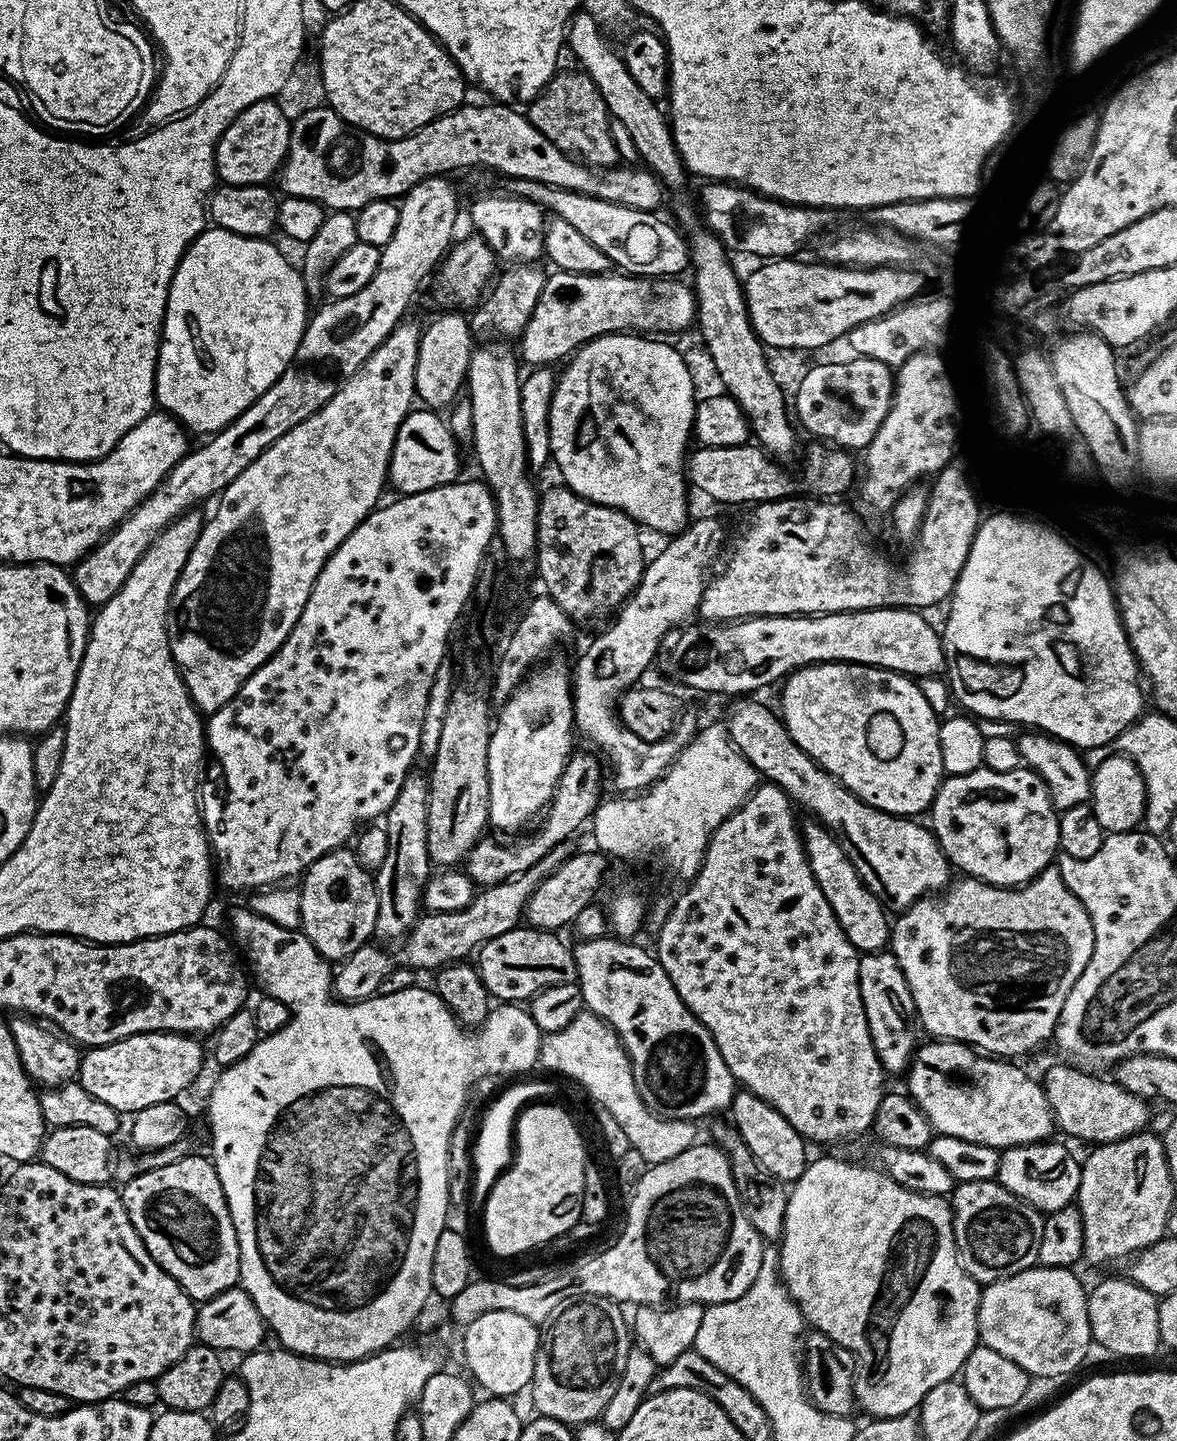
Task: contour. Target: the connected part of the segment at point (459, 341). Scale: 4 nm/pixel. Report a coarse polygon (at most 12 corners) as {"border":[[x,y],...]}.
{"border":[[444,310],[421,331],[416,394],[451,405],[465,387],[469,321]]}

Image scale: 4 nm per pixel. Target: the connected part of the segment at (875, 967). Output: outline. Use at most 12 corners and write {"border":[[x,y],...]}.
{"border":[[891,951],[866,952],[858,986],[880,1067],[918,1047],[910,986]]}

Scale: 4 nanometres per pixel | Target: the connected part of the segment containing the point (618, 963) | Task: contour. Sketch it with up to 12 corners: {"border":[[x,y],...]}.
{"border":[[607,934],[572,948],[584,1008],[642,1102],[700,1122],[738,1091],[660,961]]}

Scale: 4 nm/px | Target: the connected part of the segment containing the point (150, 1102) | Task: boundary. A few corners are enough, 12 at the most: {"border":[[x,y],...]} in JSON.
{"border":[[143,1032],[80,1058],[78,1082],[134,1114],[175,1101],[206,1052],[179,1032]]}

